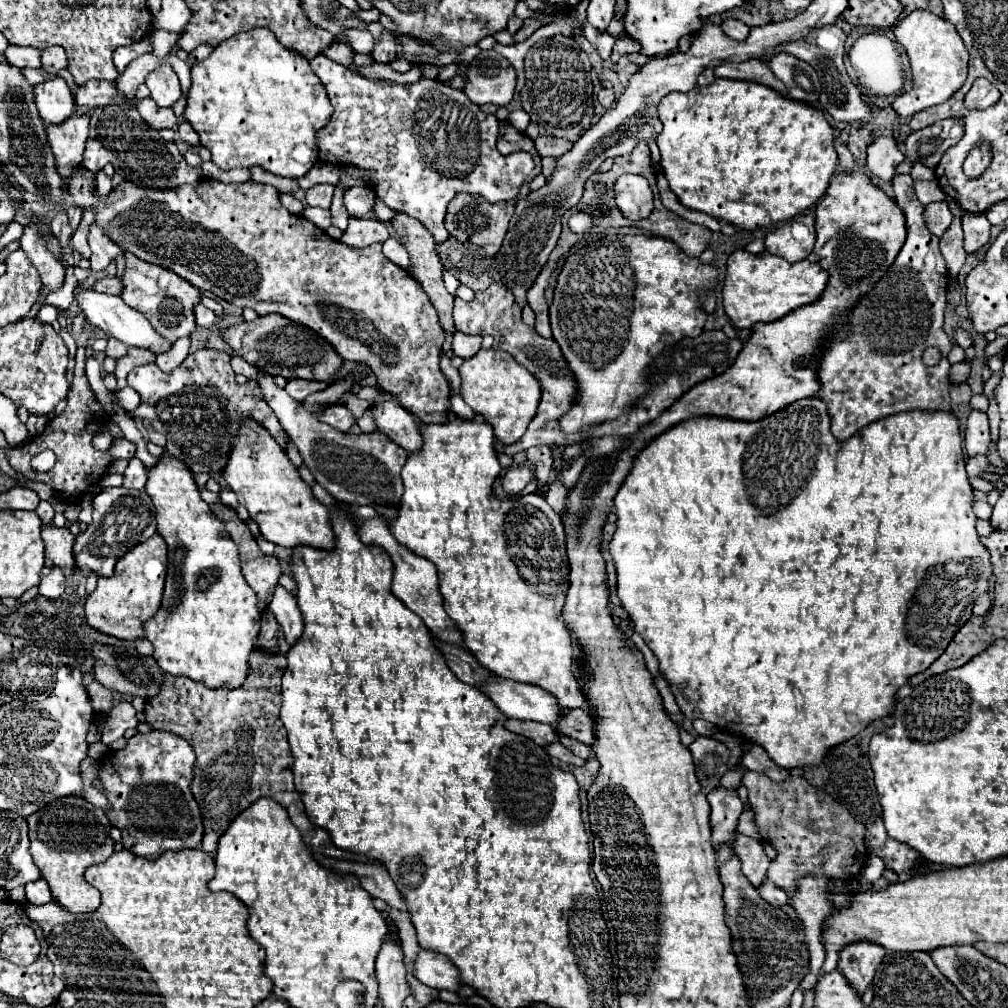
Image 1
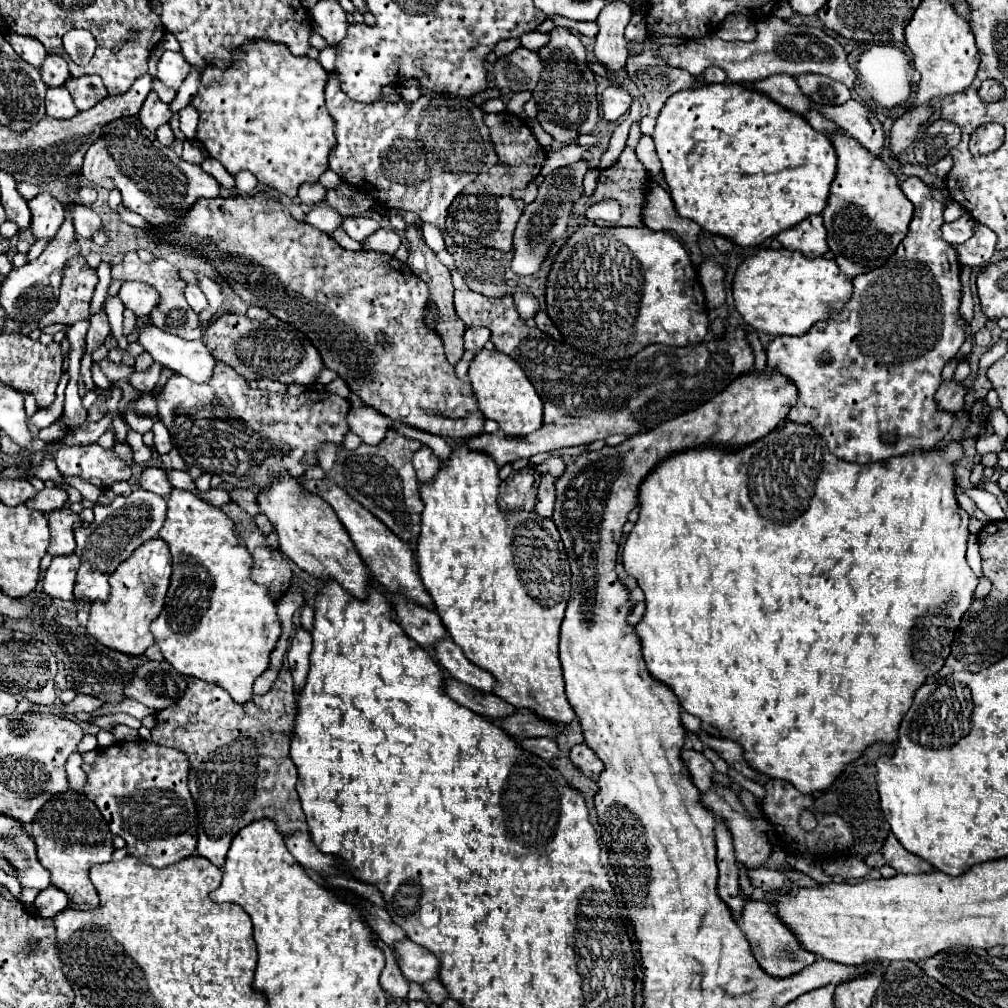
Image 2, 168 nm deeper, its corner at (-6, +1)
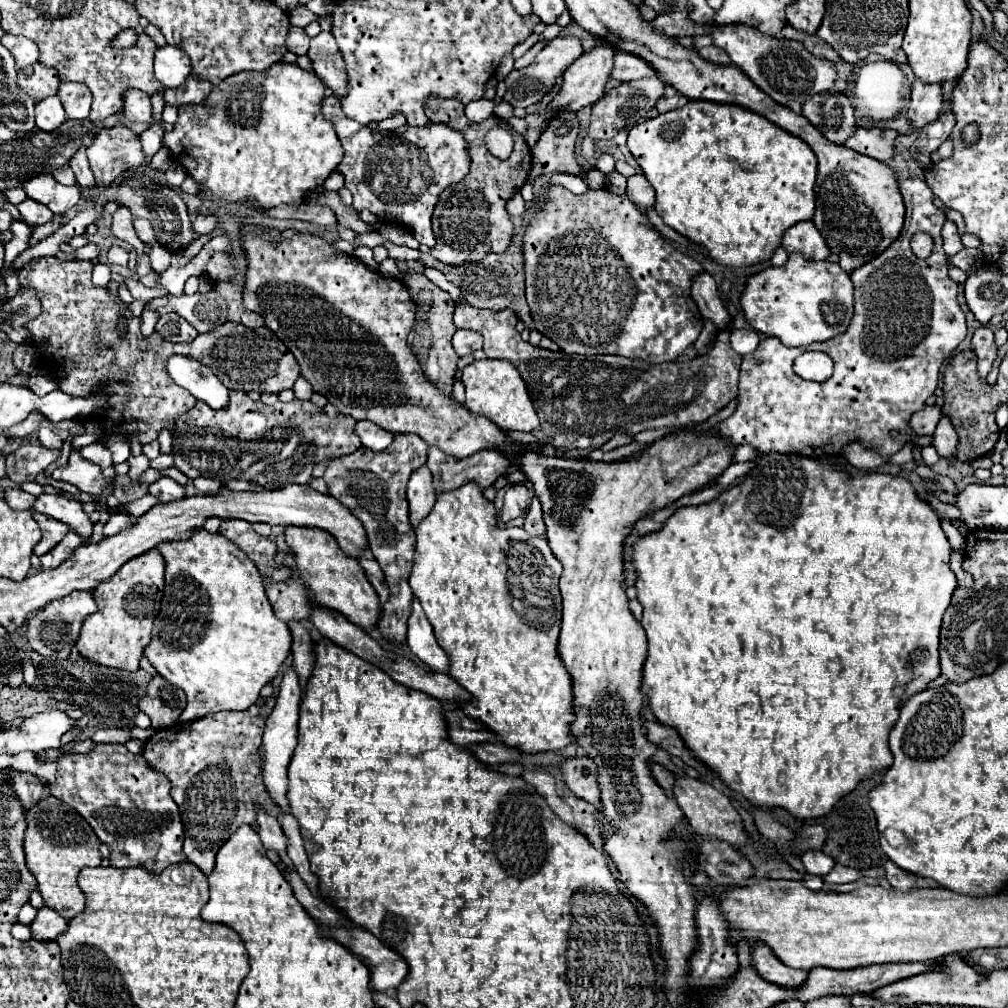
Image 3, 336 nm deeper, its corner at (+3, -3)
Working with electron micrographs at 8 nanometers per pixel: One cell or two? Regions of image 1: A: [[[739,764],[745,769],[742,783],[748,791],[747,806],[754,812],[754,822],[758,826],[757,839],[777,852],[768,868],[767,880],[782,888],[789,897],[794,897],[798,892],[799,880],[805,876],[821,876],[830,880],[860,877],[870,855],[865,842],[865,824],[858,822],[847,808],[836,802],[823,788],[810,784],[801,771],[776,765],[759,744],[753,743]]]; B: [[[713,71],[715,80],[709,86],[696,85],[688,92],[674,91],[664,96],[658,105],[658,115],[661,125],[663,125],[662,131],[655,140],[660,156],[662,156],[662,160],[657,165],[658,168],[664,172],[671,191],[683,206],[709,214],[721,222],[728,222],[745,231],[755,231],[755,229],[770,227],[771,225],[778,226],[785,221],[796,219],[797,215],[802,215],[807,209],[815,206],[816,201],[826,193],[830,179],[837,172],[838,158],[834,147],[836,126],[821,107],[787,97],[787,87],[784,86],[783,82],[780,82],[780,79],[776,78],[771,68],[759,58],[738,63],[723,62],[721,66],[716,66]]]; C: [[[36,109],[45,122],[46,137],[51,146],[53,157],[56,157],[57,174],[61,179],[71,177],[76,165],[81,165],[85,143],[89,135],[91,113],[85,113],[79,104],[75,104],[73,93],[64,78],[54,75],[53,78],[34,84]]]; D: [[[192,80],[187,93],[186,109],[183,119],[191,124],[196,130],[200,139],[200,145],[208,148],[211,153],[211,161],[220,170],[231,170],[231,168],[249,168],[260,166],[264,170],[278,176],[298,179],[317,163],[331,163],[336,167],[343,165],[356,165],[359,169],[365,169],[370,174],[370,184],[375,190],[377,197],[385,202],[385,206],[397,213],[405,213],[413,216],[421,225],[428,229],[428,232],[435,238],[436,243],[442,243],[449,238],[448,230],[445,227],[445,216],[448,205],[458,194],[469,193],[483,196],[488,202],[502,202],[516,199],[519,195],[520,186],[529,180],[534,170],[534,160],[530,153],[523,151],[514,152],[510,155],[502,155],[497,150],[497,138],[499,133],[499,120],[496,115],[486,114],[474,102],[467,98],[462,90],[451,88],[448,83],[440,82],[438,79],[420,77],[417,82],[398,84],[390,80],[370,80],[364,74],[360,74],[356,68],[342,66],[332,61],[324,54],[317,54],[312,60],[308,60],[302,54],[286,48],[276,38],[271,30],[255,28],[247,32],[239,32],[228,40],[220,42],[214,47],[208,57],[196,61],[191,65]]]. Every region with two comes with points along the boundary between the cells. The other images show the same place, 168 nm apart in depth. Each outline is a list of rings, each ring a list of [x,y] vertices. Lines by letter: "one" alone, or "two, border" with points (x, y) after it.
A: two, border (792, 770), (781, 781), (771, 779), (760, 772), (745, 771)
B: two, border (715, 77), (757, 81), (760, 84), (769, 85), (786, 97)
C: two, border (75, 104), (72, 112), (62, 121), (45, 125)
D: two, border (309, 60), (309, 66), (324, 86), (332, 107), (329, 118), (315, 133), (319, 160)

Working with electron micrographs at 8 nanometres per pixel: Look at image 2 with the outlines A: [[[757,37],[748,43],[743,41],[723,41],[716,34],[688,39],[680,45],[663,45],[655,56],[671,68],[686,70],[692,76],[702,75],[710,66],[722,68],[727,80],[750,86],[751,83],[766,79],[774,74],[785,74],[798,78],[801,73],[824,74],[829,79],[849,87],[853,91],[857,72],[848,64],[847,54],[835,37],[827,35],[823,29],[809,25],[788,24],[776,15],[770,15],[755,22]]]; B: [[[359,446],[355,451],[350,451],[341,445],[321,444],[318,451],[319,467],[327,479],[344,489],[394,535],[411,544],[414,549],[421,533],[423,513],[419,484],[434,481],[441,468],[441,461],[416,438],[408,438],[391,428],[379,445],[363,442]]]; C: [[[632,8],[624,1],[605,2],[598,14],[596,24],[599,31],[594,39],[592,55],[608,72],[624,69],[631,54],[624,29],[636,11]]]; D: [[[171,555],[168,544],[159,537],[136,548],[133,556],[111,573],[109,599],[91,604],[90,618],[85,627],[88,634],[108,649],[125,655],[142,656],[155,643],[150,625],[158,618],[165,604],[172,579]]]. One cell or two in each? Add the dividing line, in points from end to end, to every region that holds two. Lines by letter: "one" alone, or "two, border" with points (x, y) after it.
A: one
B: two, border (423, 446), (412, 455), (411, 459), (419, 483)
C: one
D: one

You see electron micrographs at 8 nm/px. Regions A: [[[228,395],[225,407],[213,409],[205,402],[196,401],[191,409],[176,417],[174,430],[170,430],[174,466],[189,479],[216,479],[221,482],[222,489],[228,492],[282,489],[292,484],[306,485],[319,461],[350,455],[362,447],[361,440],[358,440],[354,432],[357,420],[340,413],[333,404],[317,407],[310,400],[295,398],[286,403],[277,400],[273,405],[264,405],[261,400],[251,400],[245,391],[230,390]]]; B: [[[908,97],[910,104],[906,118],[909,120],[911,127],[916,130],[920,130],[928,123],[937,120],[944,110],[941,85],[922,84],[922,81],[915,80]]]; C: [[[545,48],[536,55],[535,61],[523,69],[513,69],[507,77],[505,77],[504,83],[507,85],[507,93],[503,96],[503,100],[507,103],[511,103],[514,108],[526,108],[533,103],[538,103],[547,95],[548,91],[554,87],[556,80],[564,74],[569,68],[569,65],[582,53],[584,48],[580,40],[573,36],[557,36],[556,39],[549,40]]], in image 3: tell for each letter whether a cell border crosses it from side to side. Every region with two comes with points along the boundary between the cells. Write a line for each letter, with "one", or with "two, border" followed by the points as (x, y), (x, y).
A: one
B: one
C: one

